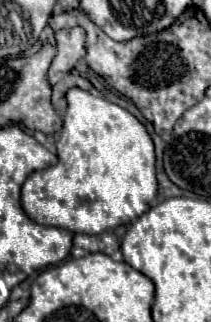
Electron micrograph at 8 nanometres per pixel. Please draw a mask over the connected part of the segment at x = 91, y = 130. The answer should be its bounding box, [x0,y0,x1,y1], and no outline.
[21,88,157,234]

